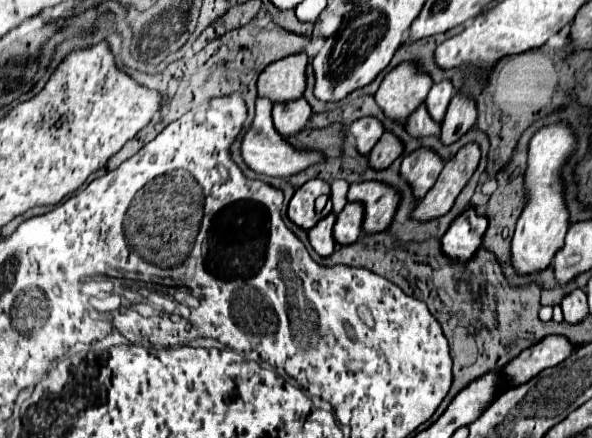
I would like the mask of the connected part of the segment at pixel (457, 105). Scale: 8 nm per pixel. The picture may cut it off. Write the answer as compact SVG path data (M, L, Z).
M454 95L442 123L442 143L444 145L456 143L464 133L468 133L474 127L474 123L476 123L476 103L468 97Z

